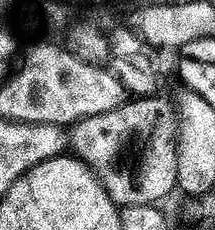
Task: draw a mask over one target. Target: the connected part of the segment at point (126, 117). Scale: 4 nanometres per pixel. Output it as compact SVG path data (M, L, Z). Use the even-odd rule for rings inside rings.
M137 98L132 102L126 103L123 112L122 109L112 110L107 114L99 114L97 117L87 117L85 120L79 121L72 125L69 135L69 147L72 155L90 168L97 175L97 179L113 201L116 202L118 208L130 208L131 206L143 206L144 204L156 205L157 200L161 200L165 196L165 187L176 185L177 183L177 147L178 147L178 117L175 115L174 105L168 104L160 98ZM154 124L153 133L150 134L149 140L145 140L141 144L141 177L138 178L133 172L121 172L121 159L125 156L125 151L132 146L137 140L137 132L145 132Z

